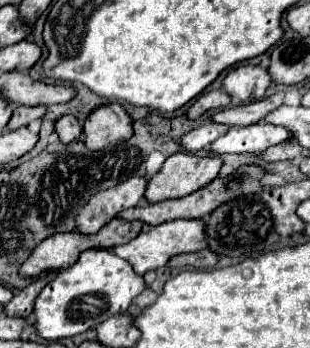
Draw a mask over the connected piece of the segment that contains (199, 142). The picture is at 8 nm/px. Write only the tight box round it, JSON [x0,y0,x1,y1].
[181,121,229,153]

